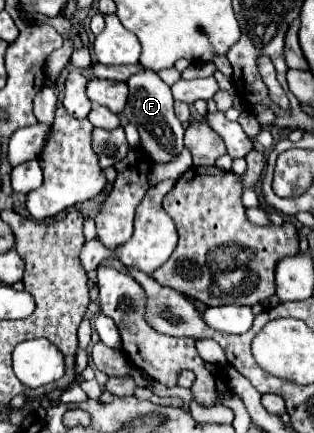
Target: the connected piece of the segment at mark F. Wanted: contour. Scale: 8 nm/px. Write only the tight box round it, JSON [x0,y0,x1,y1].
[123,69,183,163]

